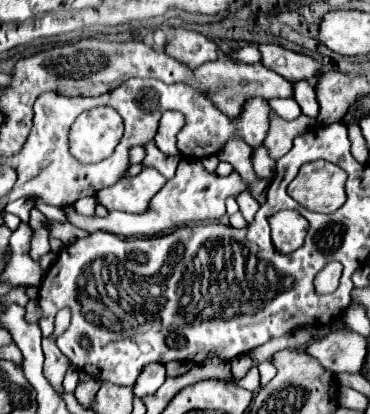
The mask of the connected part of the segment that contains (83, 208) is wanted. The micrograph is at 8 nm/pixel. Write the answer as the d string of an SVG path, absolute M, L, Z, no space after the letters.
M83 198L75 204L75 212L83 216L95 216L95 206L97 206L95 198Z

